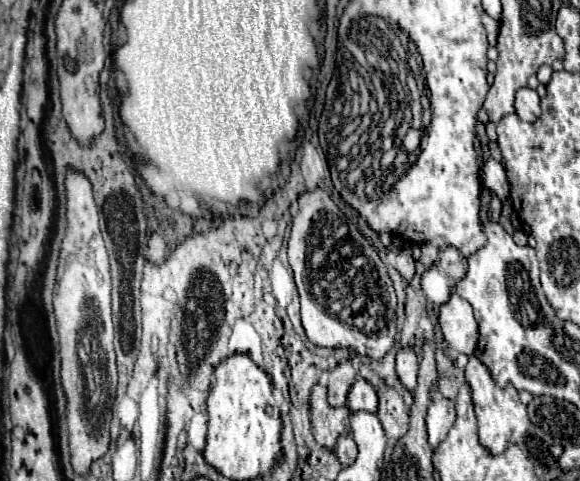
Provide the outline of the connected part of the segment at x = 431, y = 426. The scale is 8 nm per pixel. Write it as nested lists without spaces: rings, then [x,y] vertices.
[[[439,398],[431,402],[427,412],[427,432],[429,432],[429,444],[435,450],[447,436],[455,422],[455,404],[447,398]]]

